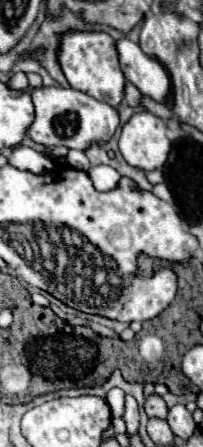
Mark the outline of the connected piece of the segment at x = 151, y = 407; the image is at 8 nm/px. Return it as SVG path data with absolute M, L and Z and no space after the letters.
M153 394L153 396L147 398L147 402L145 402L145 412L147 412L149 418L161 418L161 420L165 420L165 418L167 418L167 404L163 402L161 396Z

